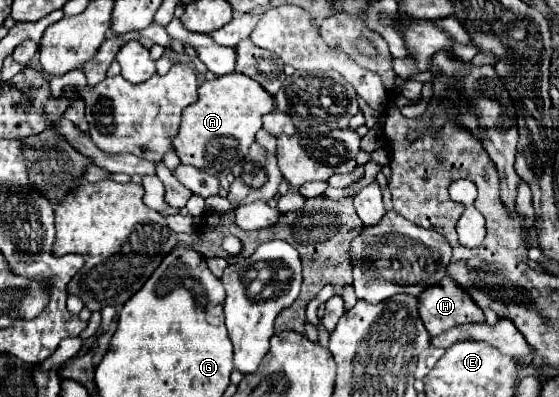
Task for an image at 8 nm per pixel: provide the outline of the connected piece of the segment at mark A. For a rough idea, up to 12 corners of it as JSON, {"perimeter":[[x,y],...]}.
{"perimeter":[[227,73],[199,87],[175,151],[183,165],[229,171],[275,99]]}

